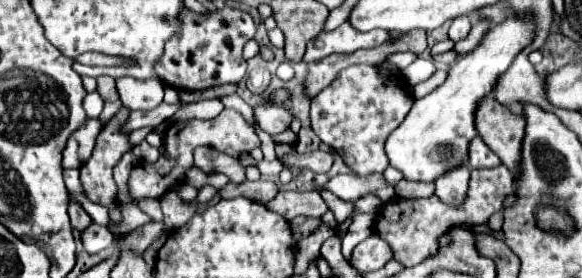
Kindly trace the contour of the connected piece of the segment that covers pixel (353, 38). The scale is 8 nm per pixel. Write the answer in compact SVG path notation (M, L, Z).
M348 22L328 34L316 36L308 42L304 62L318 62L330 54L350 54L360 48L376 48L378 44L388 40L386 30L370 30L370 32L356 32Z

